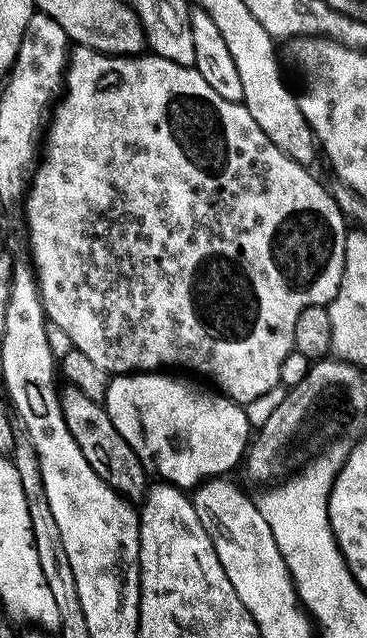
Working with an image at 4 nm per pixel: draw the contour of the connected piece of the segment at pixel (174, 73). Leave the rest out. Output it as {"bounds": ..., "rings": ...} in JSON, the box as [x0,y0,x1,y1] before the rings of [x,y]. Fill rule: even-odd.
{"bounds":[22,45,349,403],"rings":[[[75,45],[67,58],[65,88],[50,114],[49,124],[45,129],[45,144],[41,149],[41,160],[34,166],[33,172],[30,174],[29,184],[25,190],[25,204],[22,206],[22,208],[24,207],[23,213],[27,216],[27,245],[31,248],[29,261],[33,266],[35,282],[39,284],[39,297],[43,300],[46,320],[50,324],[61,327],[61,331],[65,331],[65,335],[69,335],[72,346],[80,349],[88,359],[93,359],[93,363],[97,363],[97,367],[104,369],[108,375],[163,371],[168,368],[166,365],[172,365],[175,369],[192,369],[193,372],[208,377],[219,388],[218,392],[222,396],[230,397],[236,403],[248,403],[247,401],[255,401],[258,397],[265,396],[271,388],[279,385],[281,362],[285,359],[285,355],[289,355],[295,347],[293,323],[297,323],[297,315],[301,315],[301,311],[305,311],[305,307],[330,306],[341,287],[341,279],[345,271],[345,239],[349,232],[349,222],[337,207],[332,190],[330,188],[327,190],[310,173],[311,171],[308,166],[289,159],[289,155],[285,155],[285,151],[281,151],[281,147],[272,143],[269,135],[265,135],[265,131],[261,131],[261,127],[257,127],[257,119],[253,119],[253,115],[249,115],[246,105],[238,101],[221,99],[221,95],[217,95],[217,91],[213,91],[213,87],[209,87],[209,83],[205,83],[205,79],[201,79],[201,75],[192,66],[178,65],[169,59],[154,55],[99,53],[96,49]]]}

